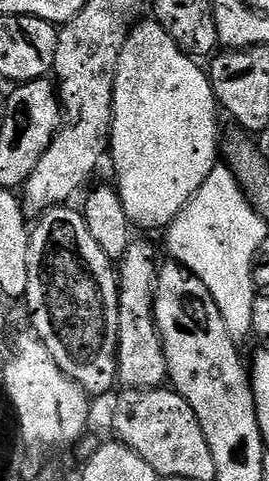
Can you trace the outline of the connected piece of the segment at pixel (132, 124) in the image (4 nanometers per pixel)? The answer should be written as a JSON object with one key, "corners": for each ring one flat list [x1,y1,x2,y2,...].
{"corners":[[154,19,140,20,132,25,131,34,125,39,125,47,121,47,121,59,117,63,117,75,115,76,115,86,113,87,113,120,111,120,111,143,109,146,109,165,115,168,114,184,121,195,121,203,125,207,125,215,129,215,132,226,136,230,139,229,159,229,166,230,168,225,173,223,173,219,180,213,189,203,189,199,193,199,193,195,197,195,197,187,201,187,201,183,205,183,205,179,209,179,209,171,213,171,213,167,221,157,221,141,219,145,219,117,221,118,221,110,219,102,215,100,213,95,213,87,211,86,211,78,205,72,196,58,187,54,184,49,177,47,177,43,173,43,173,39,164,31,159,22]]}

